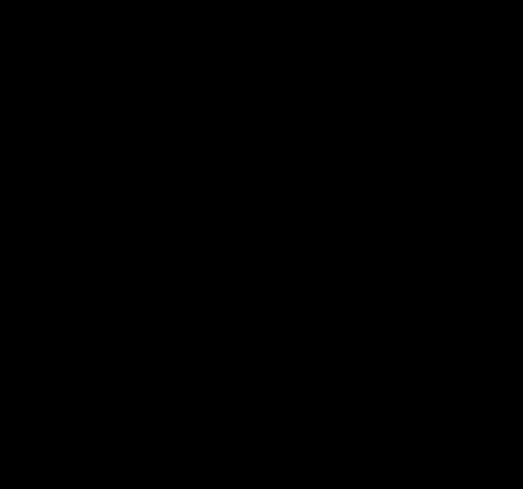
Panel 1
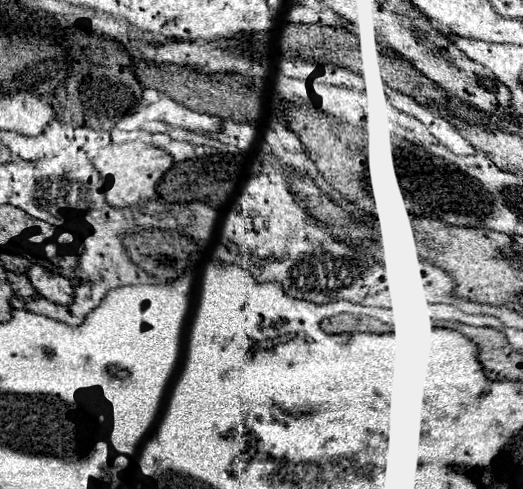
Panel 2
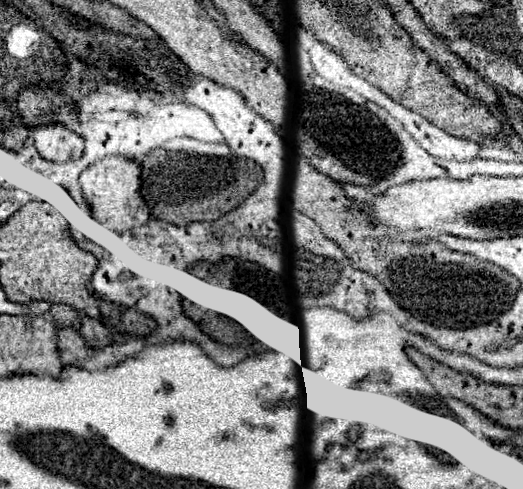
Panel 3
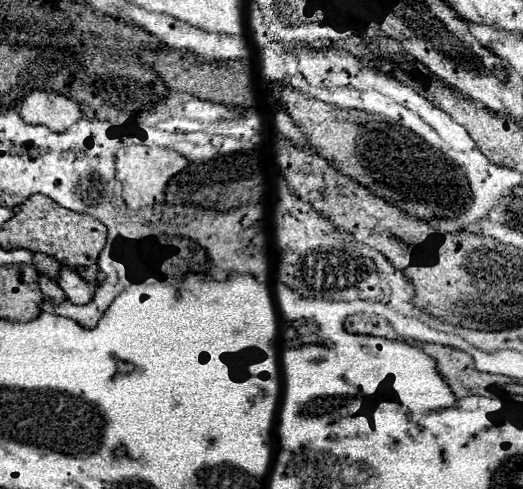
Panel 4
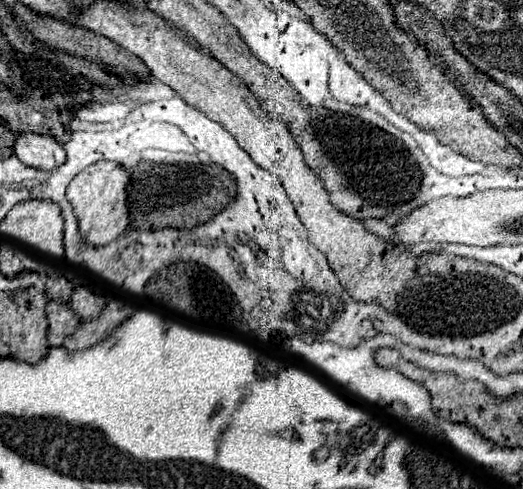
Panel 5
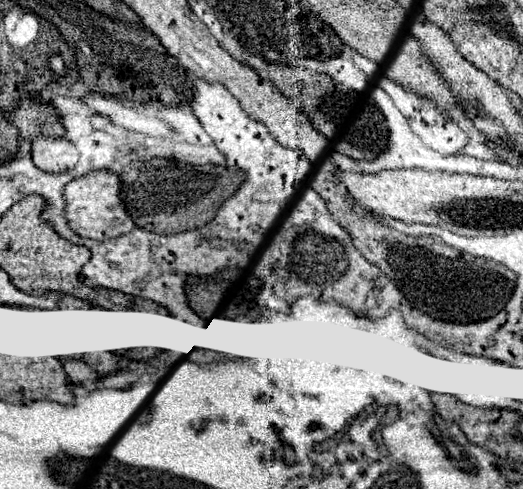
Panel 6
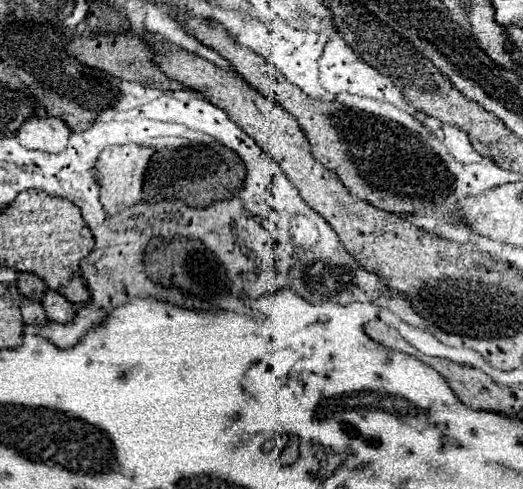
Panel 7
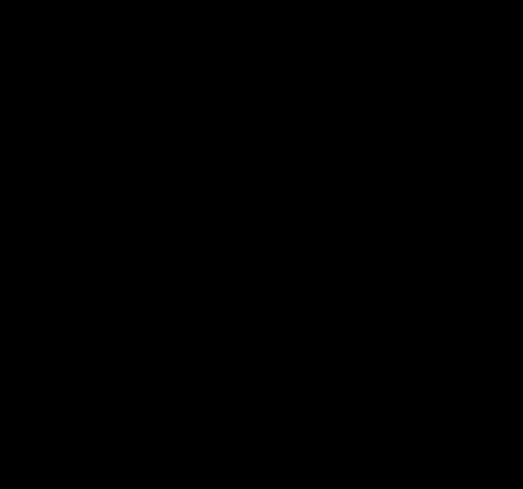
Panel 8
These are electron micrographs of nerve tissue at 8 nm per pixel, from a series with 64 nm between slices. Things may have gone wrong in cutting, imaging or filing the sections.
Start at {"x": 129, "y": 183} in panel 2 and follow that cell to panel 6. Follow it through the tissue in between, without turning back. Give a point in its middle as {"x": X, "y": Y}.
{"x": 95, "y": 214}

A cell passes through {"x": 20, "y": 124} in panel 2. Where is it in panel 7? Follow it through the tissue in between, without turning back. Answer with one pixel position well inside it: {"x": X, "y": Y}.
{"x": 46, "y": 135}

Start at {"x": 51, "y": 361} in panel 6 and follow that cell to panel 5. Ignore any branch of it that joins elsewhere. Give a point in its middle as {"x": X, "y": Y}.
{"x": 17, "y": 326}

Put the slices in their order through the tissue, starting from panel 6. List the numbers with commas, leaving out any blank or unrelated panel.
6, 3, 5, 7, 4, 2

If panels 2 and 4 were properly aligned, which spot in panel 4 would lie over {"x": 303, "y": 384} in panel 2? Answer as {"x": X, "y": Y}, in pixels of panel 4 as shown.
{"x": 321, "y": 380}

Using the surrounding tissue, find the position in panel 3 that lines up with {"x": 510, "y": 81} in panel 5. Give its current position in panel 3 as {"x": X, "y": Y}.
{"x": 499, "y": 63}

